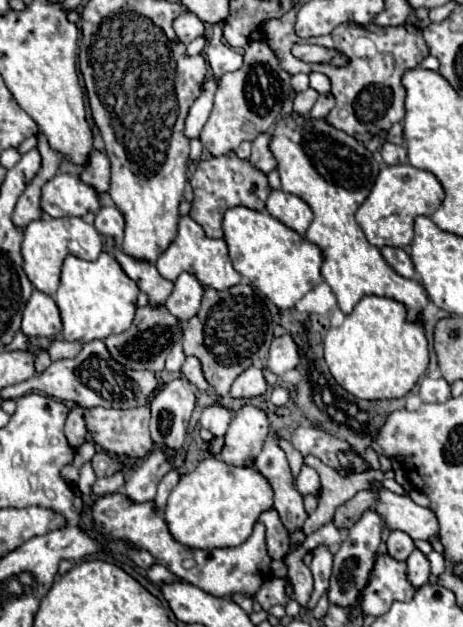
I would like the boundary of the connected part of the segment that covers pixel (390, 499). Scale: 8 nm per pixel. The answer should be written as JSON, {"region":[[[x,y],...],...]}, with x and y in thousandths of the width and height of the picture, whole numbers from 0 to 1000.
{"region":[[[810,770],[806,777],[819,780],[819,799],[810,802],[810,815],[844,844],[866,844],[888,860],[948,860],[948,831],[927,809],[909,809],[883,793],[853,789],[819,770]]]}

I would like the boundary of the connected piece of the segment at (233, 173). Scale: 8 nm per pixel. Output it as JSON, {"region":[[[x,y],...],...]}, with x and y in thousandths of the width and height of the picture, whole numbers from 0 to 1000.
{"region":[[[503,241],[486,244],[477,250],[456,250],[447,257],[430,257],[425,270],[413,282],[417,295],[417,330],[413,330],[413,349],[425,352],[447,378],[482,378],[482,343],[490,333],[512,327],[533,327],[551,337],[572,337],[572,321],[585,308],[585,298],[577,292],[577,279],[555,273],[538,257],[516,254]]]}

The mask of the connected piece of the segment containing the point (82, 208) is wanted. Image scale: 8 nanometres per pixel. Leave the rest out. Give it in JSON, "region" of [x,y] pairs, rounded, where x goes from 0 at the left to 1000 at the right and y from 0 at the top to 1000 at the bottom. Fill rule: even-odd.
{"region":[[[123,276],[93,295],[89,333],[110,346],[179,346],[218,333],[218,308],[166,279]]]}

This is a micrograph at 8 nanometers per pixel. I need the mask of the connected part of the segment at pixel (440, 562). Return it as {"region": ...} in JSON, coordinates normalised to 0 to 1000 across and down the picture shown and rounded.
{"region":[[[935,879],[922,888],[927,888],[927,898],[931,898],[931,914],[935,917],[952,917],[961,911],[961,892],[957,892],[957,885],[948,885],[948,882]]]}

